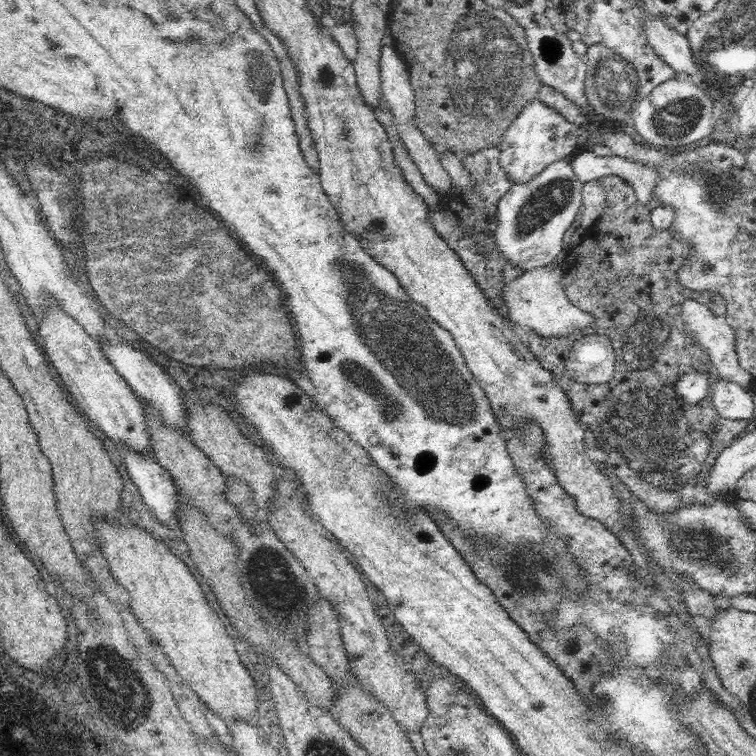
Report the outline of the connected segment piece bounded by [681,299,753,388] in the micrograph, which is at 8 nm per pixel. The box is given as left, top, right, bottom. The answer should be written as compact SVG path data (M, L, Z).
M688 299L681 305L681 318L685 321L686 333L696 339L708 351L712 364L715 368L720 368L719 377L723 380L740 384L744 388L749 388L753 377L746 369L740 367L738 353L736 352L736 331L728 325L726 316L714 316L712 310L706 305L696 300Z

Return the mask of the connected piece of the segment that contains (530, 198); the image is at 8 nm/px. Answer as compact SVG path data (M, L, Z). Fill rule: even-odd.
M566 159L548 164L528 184L511 184L496 208L498 228L494 238L498 250L513 268L520 268L523 273L531 272L556 260L564 248L564 232L580 217L583 186L584 183L574 173L572 163Z

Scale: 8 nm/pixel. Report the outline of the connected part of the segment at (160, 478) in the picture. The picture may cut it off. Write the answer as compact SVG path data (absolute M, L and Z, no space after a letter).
M128 445L118 447L130 478L138 487L148 508L152 509L152 513L162 523L179 532L176 515L178 489L172 475L152 455L134 451Z

